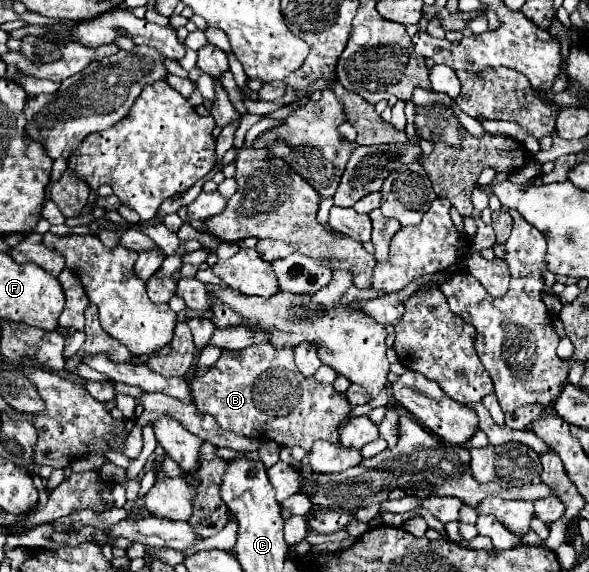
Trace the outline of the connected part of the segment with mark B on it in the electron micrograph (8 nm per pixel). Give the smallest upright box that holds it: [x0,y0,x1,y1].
[190,343,352,451]

